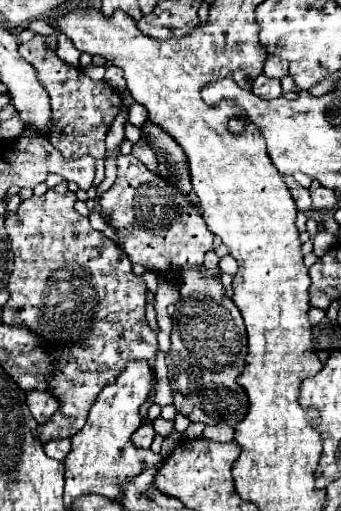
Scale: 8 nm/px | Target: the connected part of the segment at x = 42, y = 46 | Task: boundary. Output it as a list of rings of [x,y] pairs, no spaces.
[[[35,34],[27,44],[21,44],[21,56],[37,68],[39,78],[51,96],[53,128],[49,134],[49,142],[69,162],[81,158],[83,154],[91,154],[93,158],[105,158],[105,136],[111,128],[111,122],[121,110],[119,92],[113,90],[107,82],[95,82],[87,78],[81,68],[65,64],[57,56],[57,52],[47,46],[43,34]]]

